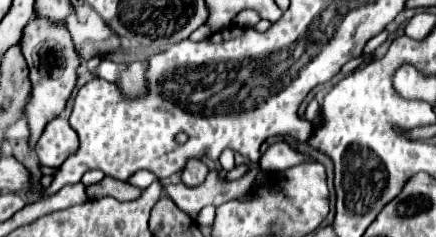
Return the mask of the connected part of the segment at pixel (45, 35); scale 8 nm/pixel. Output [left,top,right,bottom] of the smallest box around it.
[21,19,81,147]

